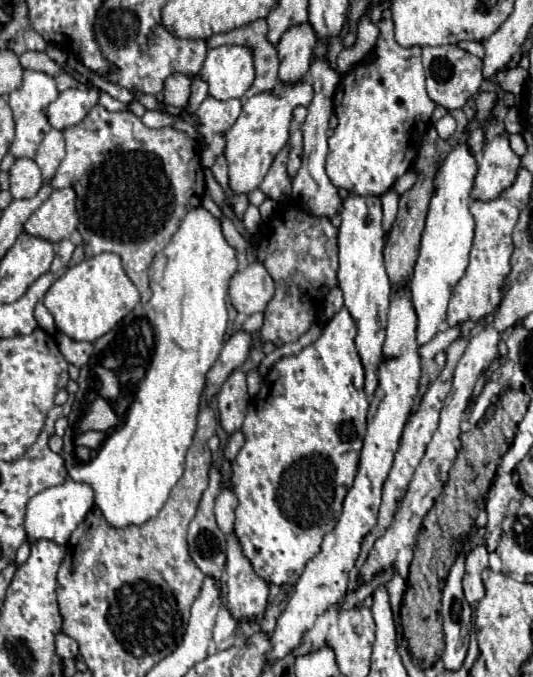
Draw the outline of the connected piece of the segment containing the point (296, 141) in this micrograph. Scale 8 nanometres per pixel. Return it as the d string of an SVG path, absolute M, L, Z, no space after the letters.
M293 130L289 138L289 162L287 162L287 172L289 176L295 176L299 166L301 166L301 152L303 152L303 132Z

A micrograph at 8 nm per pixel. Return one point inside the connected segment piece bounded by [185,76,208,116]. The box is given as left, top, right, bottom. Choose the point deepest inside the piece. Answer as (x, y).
(199, 90)

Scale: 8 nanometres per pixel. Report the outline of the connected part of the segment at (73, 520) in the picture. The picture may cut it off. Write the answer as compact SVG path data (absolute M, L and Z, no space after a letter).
M67 478L59 486L47 488L45 492L33 496L27 504L27 516L25 516L25 532L29 542L45 538L57 544L67 544L71 532L77 528L79 522L83 522L85 514L93 508L93 500L95 500L93 488L89 488L89 484L81 484L71 478Z

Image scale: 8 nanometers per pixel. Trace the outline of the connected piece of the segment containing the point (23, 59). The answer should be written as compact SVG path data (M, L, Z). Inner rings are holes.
M23 52L19 56L19 62L25 70L37 70L37 72L45 72L49 76L59 76L63 74L63 66L59 66L57 62L53 62L45 52Z

